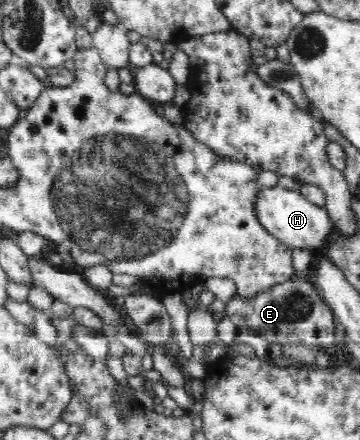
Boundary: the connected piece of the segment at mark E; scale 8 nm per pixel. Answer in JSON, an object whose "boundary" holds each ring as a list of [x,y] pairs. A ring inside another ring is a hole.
{"boundary":[[[296,275],[280,285],[260,291],[254,297],[232,297],[225,307],[226,315],[239,332],[260,335],[266,341],[280,345],[310,345],[319,350],[337,344],[333,310],[324,301],[323,294],[309,279],[302,281]]]}

